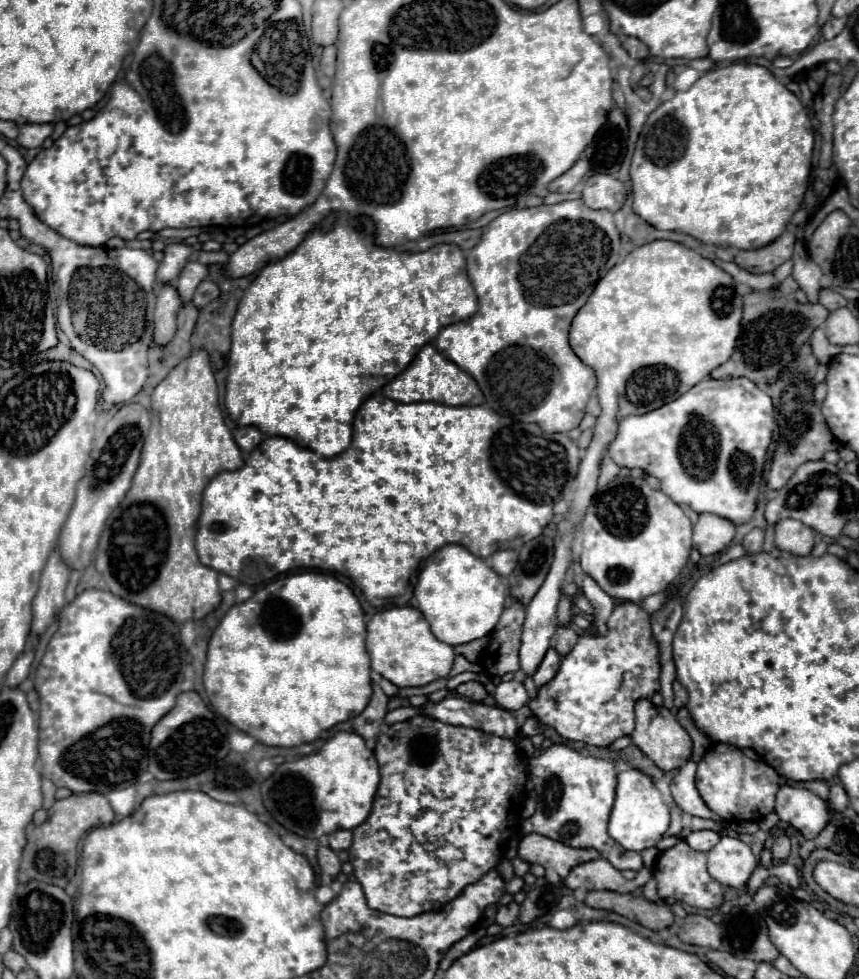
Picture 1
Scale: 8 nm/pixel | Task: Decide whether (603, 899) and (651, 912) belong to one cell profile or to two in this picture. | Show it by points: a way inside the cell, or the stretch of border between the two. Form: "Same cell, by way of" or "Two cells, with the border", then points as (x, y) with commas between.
Same cell, by way of (627, 905)

